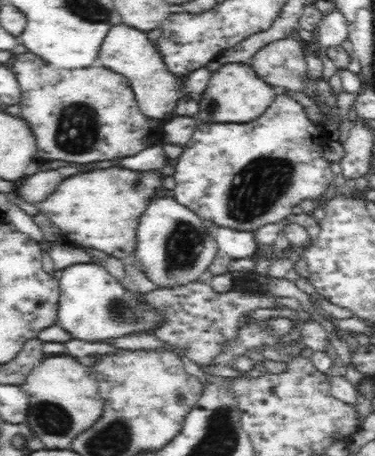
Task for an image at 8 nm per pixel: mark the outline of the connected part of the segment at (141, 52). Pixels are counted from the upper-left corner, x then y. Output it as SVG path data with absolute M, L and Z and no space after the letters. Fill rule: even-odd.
M125 24L113 26L108 31L107 37L102 41L100 51L99 63L101 63L101 66L114 71L115 73L124 75L124 77L128 79L130 86L133 88L139 108L146 117L166 121L174 115L175 107L177 107L177 103L179 103L179 101L183 101L183 99L193 100L193 98L189 98L188 95L180 89L179 85L182 85L185 81L185 77L183 77L183 79L179 79L172 75L172 73L167 69L162 55L158 52L155 42L149 40L146 32L136 30L135 28L129 27Z

